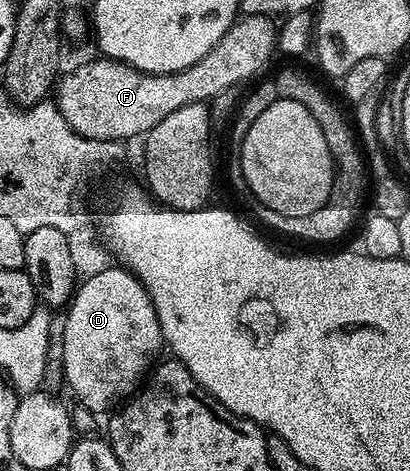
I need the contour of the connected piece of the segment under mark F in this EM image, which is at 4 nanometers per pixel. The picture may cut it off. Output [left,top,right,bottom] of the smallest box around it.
[55,16,278,142]

